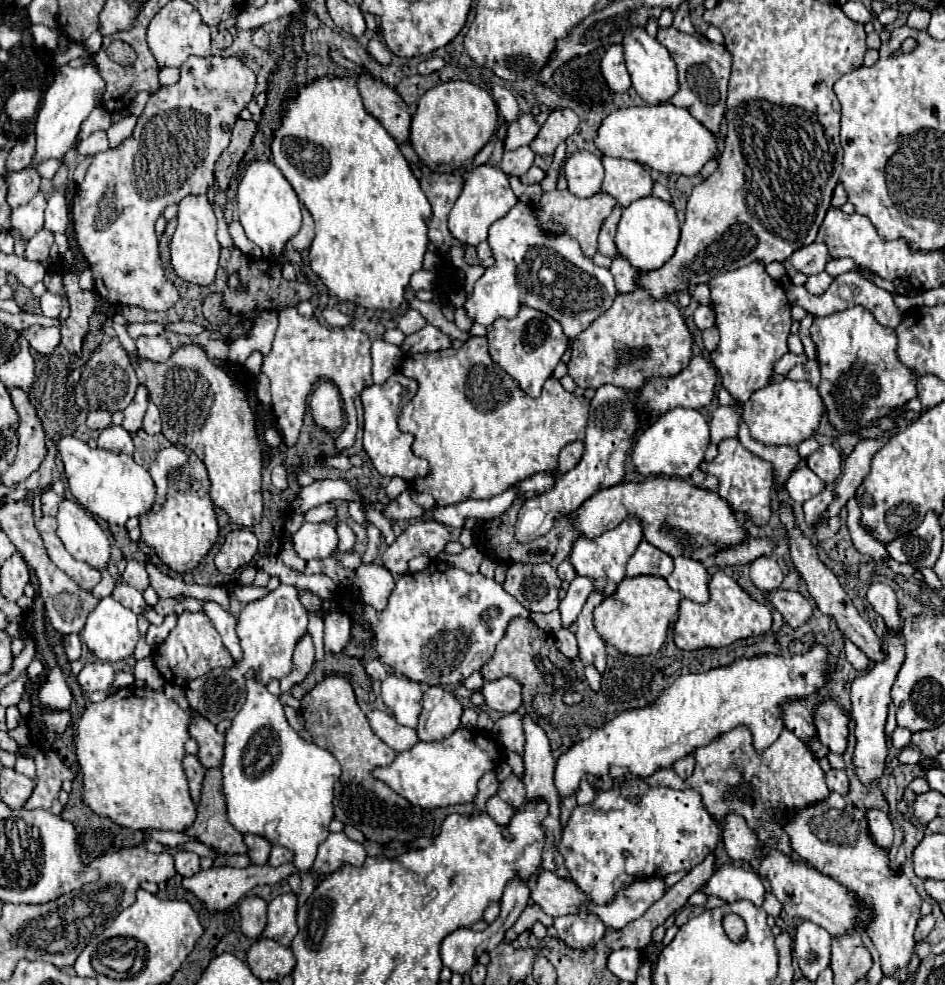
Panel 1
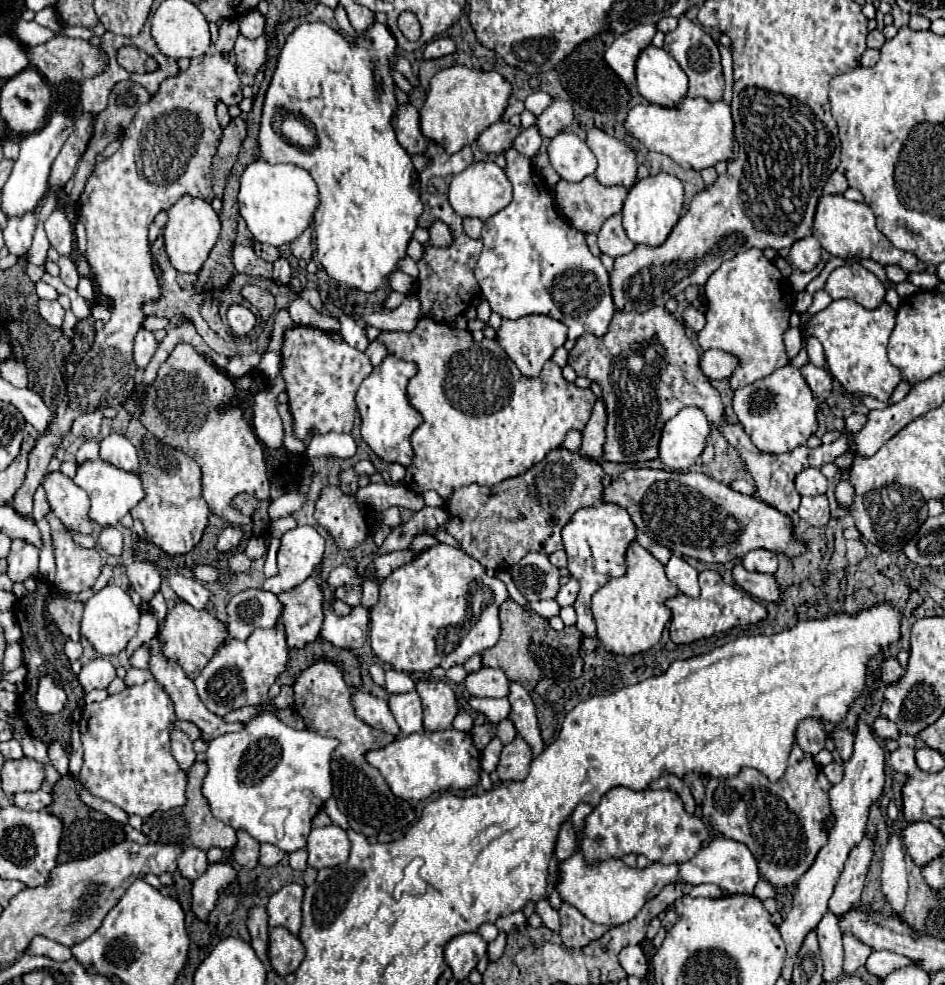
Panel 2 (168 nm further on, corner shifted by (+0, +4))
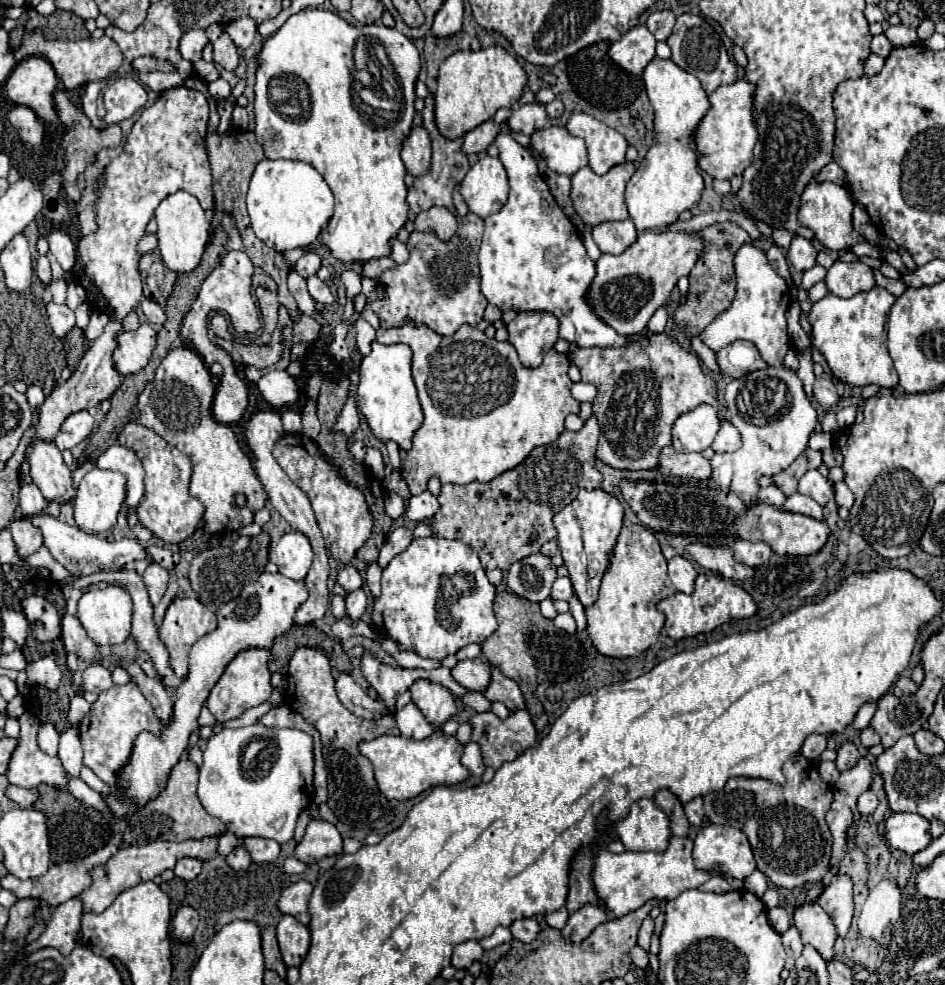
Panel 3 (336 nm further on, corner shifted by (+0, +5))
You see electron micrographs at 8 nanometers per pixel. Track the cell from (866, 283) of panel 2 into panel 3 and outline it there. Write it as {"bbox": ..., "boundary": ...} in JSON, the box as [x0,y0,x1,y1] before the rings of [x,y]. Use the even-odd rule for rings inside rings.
{"bbox":[824,261,876,297],"boundary":[[[836,261],[828,269],[824,281],[828,285],[828,291],[838,297],[854,297],[862,291],[872,291],[876,285],[874,271],[862,261]]]}

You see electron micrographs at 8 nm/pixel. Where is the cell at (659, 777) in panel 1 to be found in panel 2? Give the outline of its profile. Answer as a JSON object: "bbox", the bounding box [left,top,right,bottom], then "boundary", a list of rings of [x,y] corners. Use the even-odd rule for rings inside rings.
{"bbox":[650,774,696,816],"boundary":[[[664,774],[664,776],[660,776],[658,780],[654,780],[654,782],[650,784],[650,788],[654,788],[654,790],[672,790],[672,792],[676,792],[676,794],[680,796],[680,800],[684,802],[686,812],[688,812],[690,816],[696,812],[694,798],[690,796],[690,790],[684,786],[684,782],[682,782],[678,776],[674,776],[674,774]]]}

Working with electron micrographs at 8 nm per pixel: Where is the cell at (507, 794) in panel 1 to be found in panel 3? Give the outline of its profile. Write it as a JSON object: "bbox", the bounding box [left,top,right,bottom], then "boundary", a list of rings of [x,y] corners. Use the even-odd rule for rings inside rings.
{"bbox":[472,711,538,767],"boundary":[[[492,711],[490,713],[476,713],[472,719],[472,741],[476,741],[482,747],[484,763],[488,767],[502,767],[502,763],[508,763],[510,759],[516,759],[522,755],[522,751],[528,751],[530,747],[536,747],[538,743],[538,733],[536,727],[528,715],[528,711],[514,711],[506,721],[500,721]]]}

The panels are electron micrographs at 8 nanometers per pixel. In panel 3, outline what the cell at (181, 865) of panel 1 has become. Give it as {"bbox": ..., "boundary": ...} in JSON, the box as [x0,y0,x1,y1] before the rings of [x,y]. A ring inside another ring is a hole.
{"bbox":[174,857,204,881],"boundary":[[[182,857],[182,859],[176,863],[176,867],[174,867],[174,875],[180,877],[180,879],[186,879],[186,881],[196,879],[196,877],[200,875],[200,871],[202,871],[202,863],[204,863],[202,859]]]}

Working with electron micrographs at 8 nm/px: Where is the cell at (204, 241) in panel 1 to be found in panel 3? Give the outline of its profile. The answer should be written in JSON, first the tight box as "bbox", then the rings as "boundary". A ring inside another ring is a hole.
{"bbox":[154,191,212,273],"boundary":[[[186,191],[168,195],[158,205],[154,217],[158,221],[158,231],[156,231],[158,233],[158,251],[164,259],[164,265],[176,273],[192,273],[200,265],[206,243],[210,241],[210,235],[212,235],[212,225],[204,217],[204,209],[200,207],[198,199]]]}

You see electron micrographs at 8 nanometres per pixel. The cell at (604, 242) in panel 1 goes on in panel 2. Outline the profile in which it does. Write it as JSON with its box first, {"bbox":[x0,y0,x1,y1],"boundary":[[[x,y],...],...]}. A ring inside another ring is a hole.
{"bbox":[598,216,634,258],"boundary":[[[612,216],[604,222],[604,226],[598,232],[598,248],[600,252],[616,258],[616,256],[624,256],[628,252],[634,250],[634,242],[630,242],[630,238],[626,236],[626,230],[622,226],[622,218],[620,216]]]}

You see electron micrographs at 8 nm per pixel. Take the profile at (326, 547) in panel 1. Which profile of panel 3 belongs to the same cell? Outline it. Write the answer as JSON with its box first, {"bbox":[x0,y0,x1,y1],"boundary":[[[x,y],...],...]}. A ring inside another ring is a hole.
{"bbox":[274,531,312,581],"boundary":[[[292,531],[280,537],[280,541],[274,545],[274,563],[278,565],[278,571],[294,581],[302,581],[308,575],[308,569],[312,567],[312,545],[310,539],[306,539],[304,533]]]}

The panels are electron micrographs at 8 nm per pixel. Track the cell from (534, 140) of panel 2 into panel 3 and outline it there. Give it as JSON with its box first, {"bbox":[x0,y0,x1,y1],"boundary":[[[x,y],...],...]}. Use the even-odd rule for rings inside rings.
{"bbox":[508,103,548,135],"boundary":[[[528,103],[528,105],[516,107],[512,117],[508,119],[508,123],[510,123],[512,131],[532,135],[534,131],[538,131],[538,127],[548,127],[548,117],[546,117],[544,105]]]}

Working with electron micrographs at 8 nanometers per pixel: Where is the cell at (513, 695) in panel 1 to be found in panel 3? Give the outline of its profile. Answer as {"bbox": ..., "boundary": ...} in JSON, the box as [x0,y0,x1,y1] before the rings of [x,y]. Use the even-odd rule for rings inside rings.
{"bbox":[452,655,492,691],"boundary":[[[480,655],[476,659],[466,659],[458,661],[458,665],[452,669],[452,677],[466,687],[468,691],[486,691],[490,685],[490,675],[492,675],[492,665]]]}

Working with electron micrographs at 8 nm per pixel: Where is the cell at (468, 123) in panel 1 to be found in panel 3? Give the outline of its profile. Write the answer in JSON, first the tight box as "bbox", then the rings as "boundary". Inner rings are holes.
{"bbox":[434,47,526,139],"boundary":[[[486,47],[480,51],[456,51],[438,71],[438,89],[434,93],[436,127],[446,139],[464,137],[466,131],[492,119],[502,107],[512,107],[526,85],[526,73],[520,63],[502,47]]]}

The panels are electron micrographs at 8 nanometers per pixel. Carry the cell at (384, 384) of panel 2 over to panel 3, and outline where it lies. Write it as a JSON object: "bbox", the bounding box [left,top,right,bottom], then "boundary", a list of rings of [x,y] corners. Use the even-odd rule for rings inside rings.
{"bbox":[358,343,422,451],"boundary":[[[372,343],[372,353],[360,363],[360,385],[358,385],[358,407],[366,417],[372,433],[378,441],[394,441],[400,449],[410,451],[412,435],[422,425],[422,405],[416,395],[412,381],[412,351],[408,345],[380,345]]]}

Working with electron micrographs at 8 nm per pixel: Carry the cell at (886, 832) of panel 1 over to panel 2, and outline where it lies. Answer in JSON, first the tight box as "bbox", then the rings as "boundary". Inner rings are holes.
{"bbox":[828,836,874,918],"boundary":[[[864,836],[862,844],[858,844],[858,848],[854,848],[854,852],[850,852],[846,860],[844,872],[840,874],[838,884],[828,900],[828,910],[838,918],[848,914],[860,900],[864,878],[872,860],[872,848],[874,848],[874,840],[870,836]]]}

